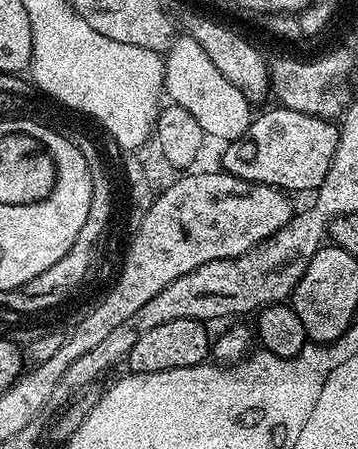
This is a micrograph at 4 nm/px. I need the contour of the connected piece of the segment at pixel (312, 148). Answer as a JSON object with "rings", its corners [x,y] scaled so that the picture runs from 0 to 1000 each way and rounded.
{"rings":[[[788,238],[751,243],[704,267],[698,287],[673,298],[665,310],[642,316],[623,341],[620,374],[631,383],[687,403],[715,403],[721,412],[765,412],[782,425],[813,421],[888,423],[891,410],[919,390],[919,372],[936,352],[947,316],[950,281],[933,267],[911,261],[877,261],[841,247],[818,247]]]}

